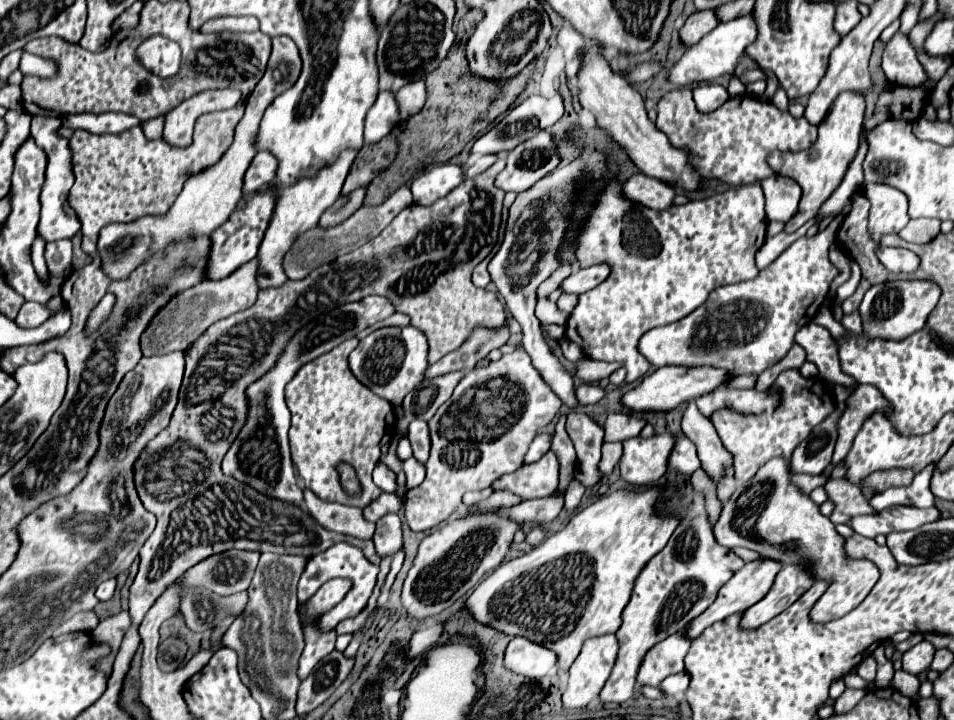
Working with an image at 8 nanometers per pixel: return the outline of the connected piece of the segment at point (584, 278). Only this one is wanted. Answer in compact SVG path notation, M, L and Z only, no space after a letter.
M607 264L581 268L561 282L561 290L567 292L567 294L583 294L583 292L595 288L597 284L601 284L607 276L609 276L609 266Z

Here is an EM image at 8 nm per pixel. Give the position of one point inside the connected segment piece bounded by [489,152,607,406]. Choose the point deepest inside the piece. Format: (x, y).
(538, 218)

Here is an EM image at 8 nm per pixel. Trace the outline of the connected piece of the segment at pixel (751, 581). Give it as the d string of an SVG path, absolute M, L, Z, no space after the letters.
M759 558L759 560L751 562L751 564L745 564L745 566L721 588L717 600L709 606L709 610L705 610L701 616L697 616L695 620L691 620L691 622L687 624L685 638L695 640L695 638L701 636L701 632L703 632L705 628L709 628L711 624L715 624L715 622L719 622L719 620L725 620L725 618L731 616L731 614L739 614L739 612L747 610L749 606L753 606L755 602L759 602L759 600L765 596L765 592L771 588L773 578L775 578L775 574L777 574L779 570L781 570L781 564L779 564L779 562L763 560L763 558Z

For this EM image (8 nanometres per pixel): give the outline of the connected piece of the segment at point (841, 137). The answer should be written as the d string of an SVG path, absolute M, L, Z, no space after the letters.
M841 92L841 96L835 98L831 104L825 120L819 124L819 138L815 144L801 152L773 152L769 156L769 166L779 176L793 178L801 190L801 202L797 214L785 224L785 232L795 232L799 226L803 226L807 220L815 218L821 204L835 192L835 188L843 182L845 172L855 158L861 142L861 130L863 130L863 114L865 114L865 100L861 92Z

